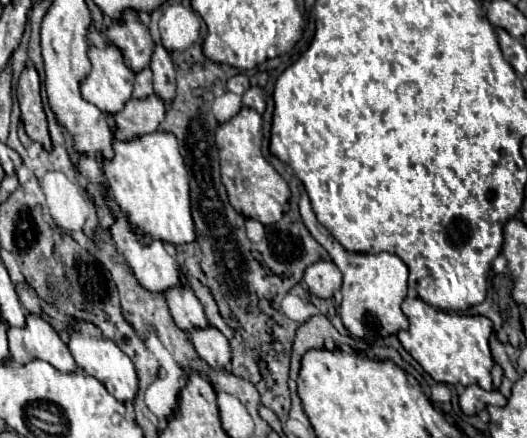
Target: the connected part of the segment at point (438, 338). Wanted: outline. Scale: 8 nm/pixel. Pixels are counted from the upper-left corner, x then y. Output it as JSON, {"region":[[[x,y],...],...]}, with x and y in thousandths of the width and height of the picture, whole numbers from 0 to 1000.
{"region":[[[774,674],[763,692],[763,710],[778,742],[770,756],[755,760],[763,792],[805,838],[805,847],[835,874],[850,879],[911,879],[915,888],[934,888],[934,811],[926,774],[934,765],[934,733],[915,719],[869,719],[835,710],[797,678]]]}

